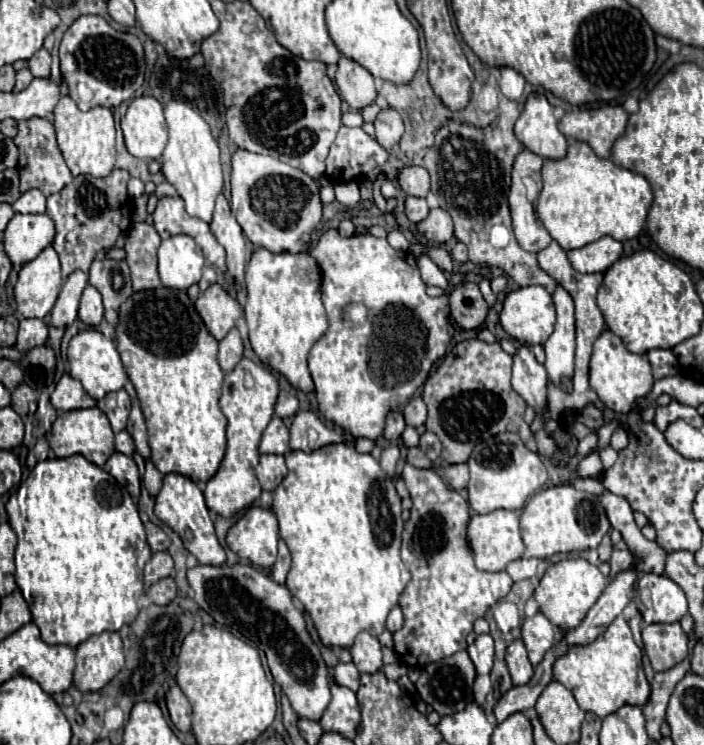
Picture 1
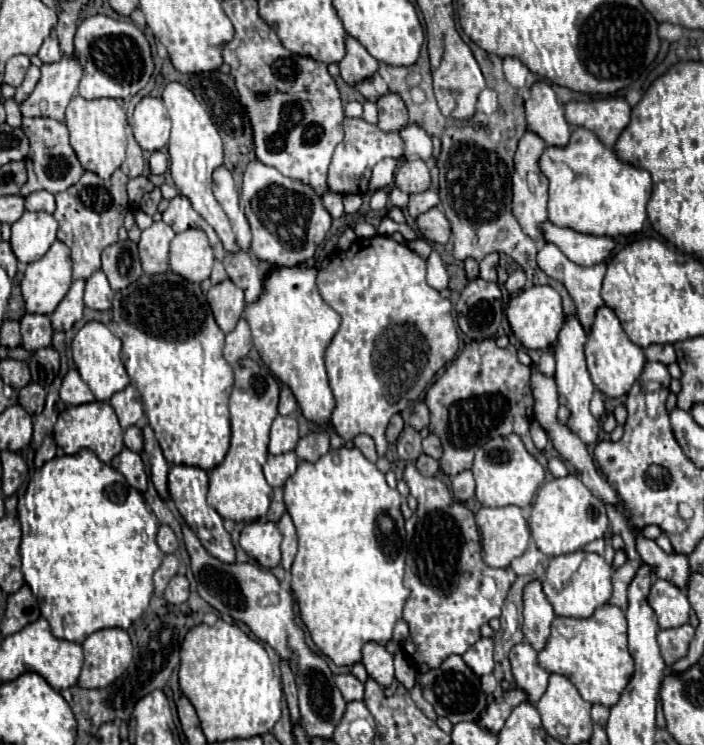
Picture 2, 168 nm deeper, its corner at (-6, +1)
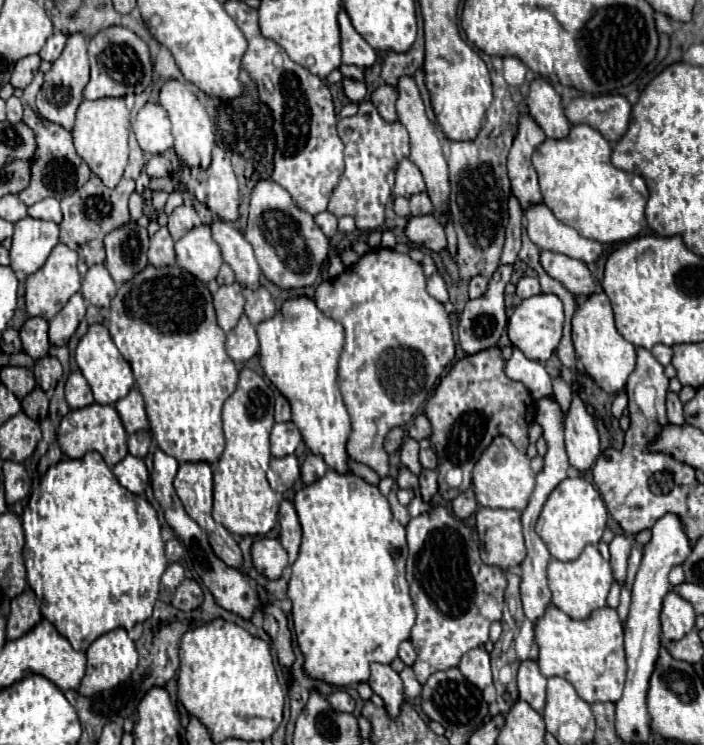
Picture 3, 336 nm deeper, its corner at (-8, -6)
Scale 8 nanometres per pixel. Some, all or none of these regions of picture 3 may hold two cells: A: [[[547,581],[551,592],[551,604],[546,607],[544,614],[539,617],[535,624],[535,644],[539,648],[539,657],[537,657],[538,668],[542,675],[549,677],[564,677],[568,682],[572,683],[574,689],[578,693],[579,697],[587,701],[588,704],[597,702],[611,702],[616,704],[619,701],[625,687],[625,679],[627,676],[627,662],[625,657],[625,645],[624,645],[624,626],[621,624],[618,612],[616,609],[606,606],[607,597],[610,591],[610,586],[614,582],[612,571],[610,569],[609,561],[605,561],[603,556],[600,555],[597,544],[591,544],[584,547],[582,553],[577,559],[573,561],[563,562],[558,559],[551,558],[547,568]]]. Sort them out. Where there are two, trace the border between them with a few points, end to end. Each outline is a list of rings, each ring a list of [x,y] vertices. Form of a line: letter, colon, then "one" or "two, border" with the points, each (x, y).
A: two, border (551, 604), (554, 604), (576, 619), (586, 618), (596, 608), (606, 606)

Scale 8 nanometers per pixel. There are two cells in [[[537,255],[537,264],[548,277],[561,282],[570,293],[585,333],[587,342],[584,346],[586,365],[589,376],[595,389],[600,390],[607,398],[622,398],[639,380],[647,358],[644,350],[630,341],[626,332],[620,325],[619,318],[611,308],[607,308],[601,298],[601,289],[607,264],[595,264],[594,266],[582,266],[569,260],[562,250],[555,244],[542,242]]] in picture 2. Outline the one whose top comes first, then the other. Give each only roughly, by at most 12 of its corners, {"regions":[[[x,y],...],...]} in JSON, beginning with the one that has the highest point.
{"regions":[[[542,242],[537,264],[570,293],[585,333],[605,306],[607,264],[582,266]],[[607,306],[584,353],[595,389],[628,394],[647,363]]]}

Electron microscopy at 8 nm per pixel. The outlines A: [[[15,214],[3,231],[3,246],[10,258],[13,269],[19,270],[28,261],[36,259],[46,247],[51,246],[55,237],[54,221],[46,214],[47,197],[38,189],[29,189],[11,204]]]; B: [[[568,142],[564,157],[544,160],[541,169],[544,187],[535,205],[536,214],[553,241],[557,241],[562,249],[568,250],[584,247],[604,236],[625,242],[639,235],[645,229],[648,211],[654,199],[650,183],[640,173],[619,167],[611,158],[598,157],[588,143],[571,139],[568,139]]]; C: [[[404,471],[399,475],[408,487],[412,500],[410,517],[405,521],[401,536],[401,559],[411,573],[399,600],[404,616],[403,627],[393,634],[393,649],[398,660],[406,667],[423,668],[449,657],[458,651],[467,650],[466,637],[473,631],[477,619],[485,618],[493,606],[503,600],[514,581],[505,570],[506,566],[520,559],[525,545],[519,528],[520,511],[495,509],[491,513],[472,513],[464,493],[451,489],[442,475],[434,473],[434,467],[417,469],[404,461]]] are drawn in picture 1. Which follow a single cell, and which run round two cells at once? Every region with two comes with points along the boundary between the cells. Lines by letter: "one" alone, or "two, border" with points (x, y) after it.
A: two, border (44, 212), (29, 213), (15, 213)
B: one
C: two, border (472, 513), (466, 525), (466, 540), (472, 551), (475, 565), (482, 570), (504, 570)

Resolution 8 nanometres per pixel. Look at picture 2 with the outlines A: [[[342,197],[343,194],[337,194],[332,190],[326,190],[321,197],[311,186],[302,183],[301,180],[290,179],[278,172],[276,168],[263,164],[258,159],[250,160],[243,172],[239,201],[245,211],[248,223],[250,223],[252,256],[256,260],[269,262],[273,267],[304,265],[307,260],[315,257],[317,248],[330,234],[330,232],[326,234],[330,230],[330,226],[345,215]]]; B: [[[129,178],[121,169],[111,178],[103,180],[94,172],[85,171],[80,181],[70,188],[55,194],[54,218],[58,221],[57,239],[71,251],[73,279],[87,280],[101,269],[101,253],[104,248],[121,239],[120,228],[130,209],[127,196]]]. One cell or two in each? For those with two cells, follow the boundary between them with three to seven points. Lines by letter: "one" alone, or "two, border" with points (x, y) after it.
A: two, border (321, 197), (323, 206), (335, 220)
B: one

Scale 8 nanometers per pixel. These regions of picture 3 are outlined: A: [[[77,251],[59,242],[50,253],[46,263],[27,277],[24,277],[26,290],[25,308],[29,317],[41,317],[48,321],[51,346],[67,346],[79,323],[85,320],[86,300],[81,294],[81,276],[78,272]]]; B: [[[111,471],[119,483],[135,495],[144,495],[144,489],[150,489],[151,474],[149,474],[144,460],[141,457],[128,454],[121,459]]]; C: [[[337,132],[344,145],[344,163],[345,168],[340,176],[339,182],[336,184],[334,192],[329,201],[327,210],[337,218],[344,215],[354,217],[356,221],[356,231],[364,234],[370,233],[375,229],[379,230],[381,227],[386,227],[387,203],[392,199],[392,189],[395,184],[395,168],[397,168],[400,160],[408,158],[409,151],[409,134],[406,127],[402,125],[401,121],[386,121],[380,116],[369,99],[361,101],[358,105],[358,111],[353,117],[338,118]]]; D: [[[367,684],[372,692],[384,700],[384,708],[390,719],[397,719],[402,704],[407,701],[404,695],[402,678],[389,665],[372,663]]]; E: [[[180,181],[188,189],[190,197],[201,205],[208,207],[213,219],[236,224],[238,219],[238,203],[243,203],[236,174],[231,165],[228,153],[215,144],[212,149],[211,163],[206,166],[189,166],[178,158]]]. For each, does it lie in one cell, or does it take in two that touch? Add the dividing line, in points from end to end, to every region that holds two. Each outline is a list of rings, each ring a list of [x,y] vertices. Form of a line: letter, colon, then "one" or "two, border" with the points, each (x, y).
A: two, border (80, 292), (76, 292), (48, 321)
B: one
C: one
D: one
E: one

